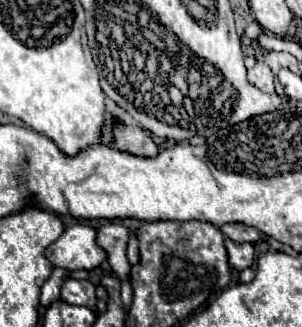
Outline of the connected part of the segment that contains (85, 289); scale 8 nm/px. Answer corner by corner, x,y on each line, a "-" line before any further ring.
64,280
62,284
62,300
68,304
82,304
82,306
94,306
94,286
88,280

